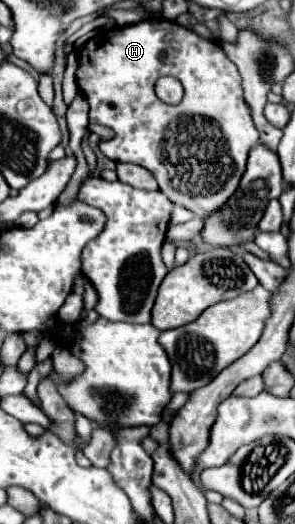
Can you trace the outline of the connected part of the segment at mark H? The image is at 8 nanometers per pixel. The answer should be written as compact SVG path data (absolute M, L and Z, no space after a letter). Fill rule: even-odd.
M155 17L137 25L99 31L85 43L79 59L77 85L89 103L89 121L105 125L115 133L111 139L101 141L101 153L115 163L135 163L149 169L159 177L159 187L169 201L191 209L197 217L205 217L225 205L245 173L247 155L259 141L259 133L243 101L241 75L235 63L225 57L221 45L199 37L175 21ZM163 75L173 75L183 83L185 97L179 105L167 105L155 95L155 81Z

